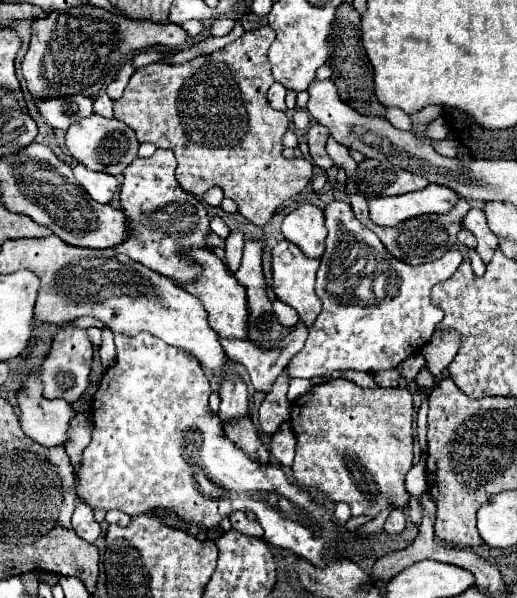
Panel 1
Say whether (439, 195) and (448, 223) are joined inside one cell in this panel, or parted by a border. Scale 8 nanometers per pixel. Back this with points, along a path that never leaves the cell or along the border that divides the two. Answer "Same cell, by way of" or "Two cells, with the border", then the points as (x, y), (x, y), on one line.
Two cells, with the border (366, 199), (371, 220), (382, 227), (397, 226), (397, 224), (409, 218), (423, 214), (448, 214), (462, 199)

